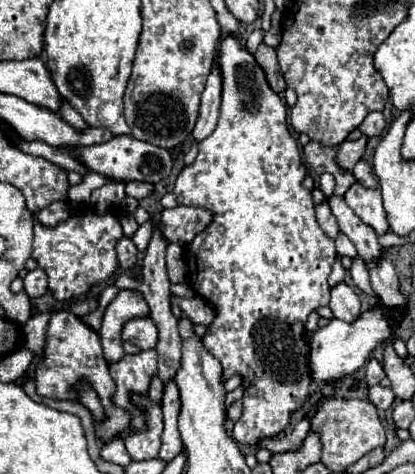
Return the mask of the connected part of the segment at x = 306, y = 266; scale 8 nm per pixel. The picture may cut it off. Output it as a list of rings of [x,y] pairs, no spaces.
[[[225,35],[221,39],[217,63],[219,63],[221,75],[223,75],[223,101],[221,101],[219,123],[217,123],[215,131],[211,133],[211,137],[207,137],[207,139],[203,139],[199,143],[199,153],[197,153],[195,161],[189,167],[183,167],[181,173],[177,175],[173,193],[177,197],[177,203],[203,207],[203,209],[211,211],[211,215],[213,215],[211,225],[207,225],[199,235],[195,235],[195,239],[185,249],[185,259],[187,259],[187,265],[189,265],[189,285],[191,285],[193,293],[203,297],[205,301],[209,301],[215,307],[215,313],[217,313],[215,319],[211,321],[211,325],[207,327],[205,337],[201,339],[203,347],[215,359],[219,359],[219,363],[223,367],[223,381],[227,381],[233,375],[239,375],[241,377],[241,385],[245,389],[245,395],[243,395],[243,415],[235,423],[231,435],[233,435],[233,439],[237,443],[255,445],[259,439],[275,437],[277,433],[287,429],[291,413],[301,409],[305,405],[307,397],[309,397],[309,387],[311,387],[313,379],[311,379],[311,369],[309,369],[309,341],[307,341],[307,333],[305,333],[305,321],[307,321],[307,315],[311,311],[315,311],[315,309],[319,309],[323,305],[329,305],[329,283],[327,283],[327,277],[331,273],[331,267],[333,267],[333,261],[337,257],[337,251],[335,251],[335,241],[329,239],[323,233],[323,229],[319,227],[319,223],[315,219],[315,205],[313,205],[311,193],[307,189],[303,189],[303,185],[301,185],[307,171],[305,171],[305,167],[301,163],[297,141],[291,137],[291,133],[287,129],[287,107],[285,107],[285,103],[269,87],[263,69],[255,63],[255,57],[241,45],[237,35]]]

